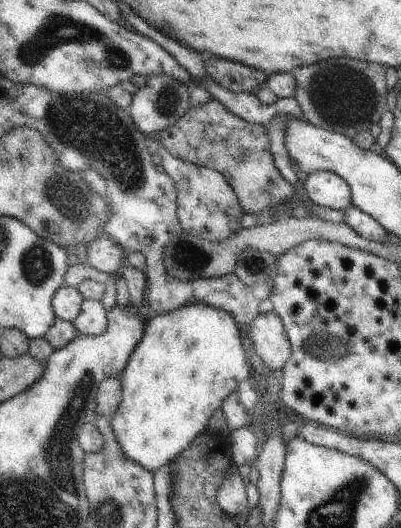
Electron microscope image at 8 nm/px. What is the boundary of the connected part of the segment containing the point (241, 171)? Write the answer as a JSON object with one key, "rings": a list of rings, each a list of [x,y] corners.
{"rings":[[[213,97],[202,104],[199,108],[188,107],[187,112],[174,125],[157,135],[156,138],[162,143],[166,152],[183,162],[221,173],[236,194],[241,209],[244,209],[247,214],[259,216],[276,203],[289,201],[294,194],[293,184],[285,180],[275,166],[266,125],[247,123],[245,119],[231,113],[225,105]]]}

